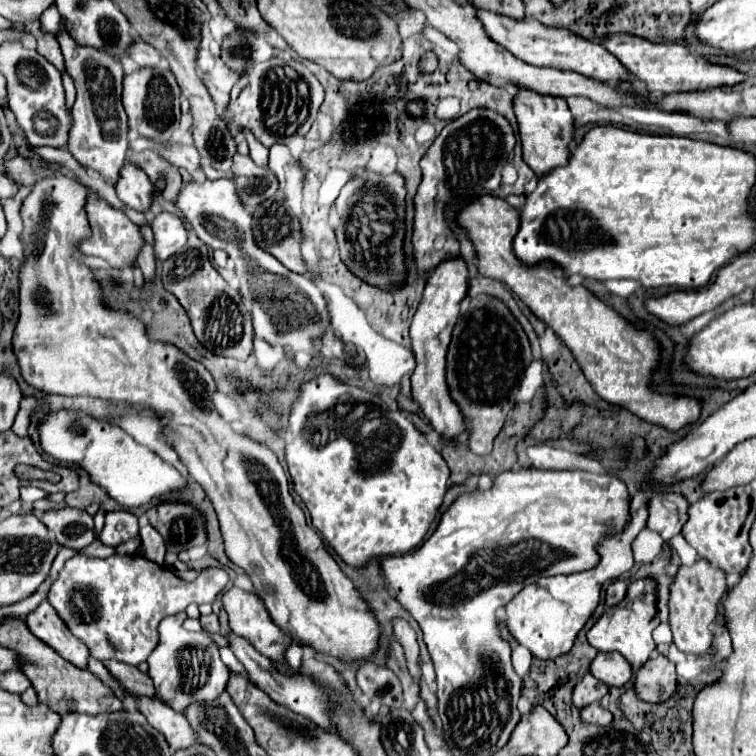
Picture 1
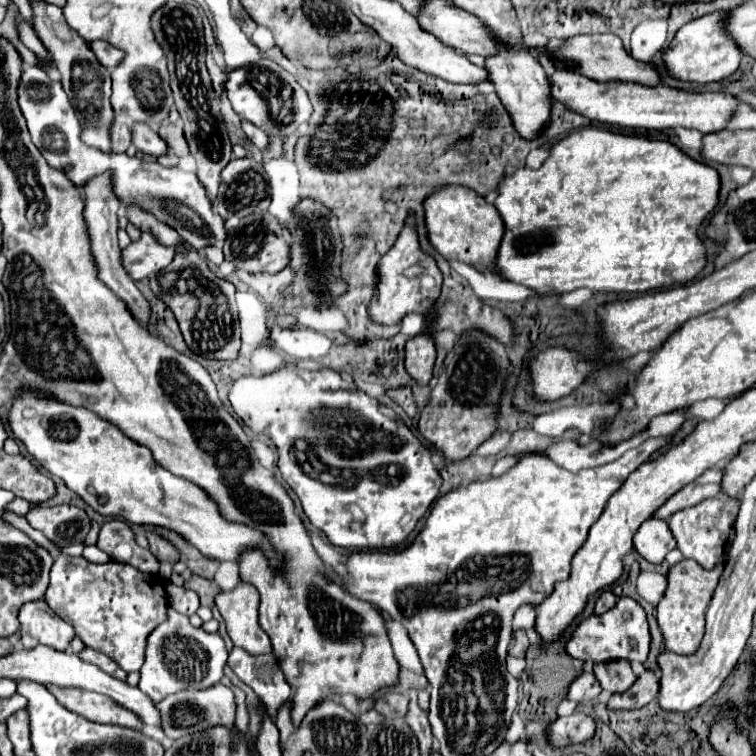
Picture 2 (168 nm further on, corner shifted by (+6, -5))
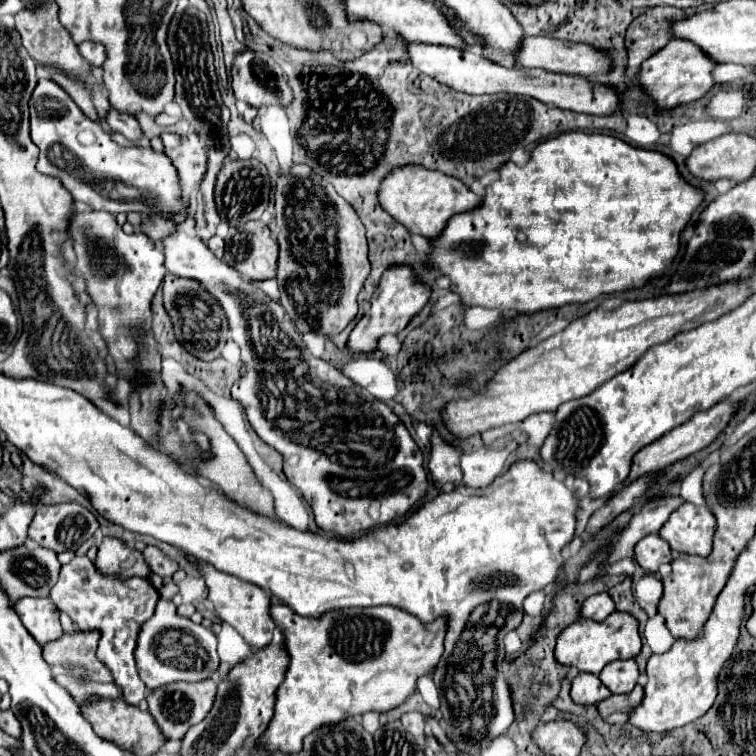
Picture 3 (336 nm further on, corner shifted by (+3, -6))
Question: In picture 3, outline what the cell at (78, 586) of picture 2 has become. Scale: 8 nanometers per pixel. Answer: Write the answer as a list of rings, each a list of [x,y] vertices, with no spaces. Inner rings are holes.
[[[75,556],[69,564],[61,566],[59,580],[53,586],[49,598],[61,612],[65,612],[75,622],[81,632],[97,630],[101,634],[97,658],[105,662],[105,666],[111,670],[115,684],[123,688],[127,702],[139,704],[147,696],[147,688],[137,672],[135,648],[141,626],[153,616],[155,604],[159,600],[157,588],[141,576],[131,576],[129,580],[123,580],[117,574],[105,576],[87,556]]]

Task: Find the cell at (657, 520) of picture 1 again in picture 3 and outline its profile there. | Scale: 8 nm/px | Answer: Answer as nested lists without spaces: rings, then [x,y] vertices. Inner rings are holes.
[[[655,532],[645,536],[635,546],[635,560],[641,568],[649,572],[657,572],[663,562],[671,562],[671,548],[669,544]]]

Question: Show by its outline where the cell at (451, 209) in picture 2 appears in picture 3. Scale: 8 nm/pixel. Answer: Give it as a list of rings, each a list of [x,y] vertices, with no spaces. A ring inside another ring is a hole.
[[[403,166],[403,168],[395,168],[383,180],[379,190],[379,202],[411,234],[419,234],[433,240],[441,236],[441,232],[445,230],[445,224],[455,214],[479,208],[481,196],[473,194],[461,180],[447,176],[443,172],[425,170],[423,166]]]

